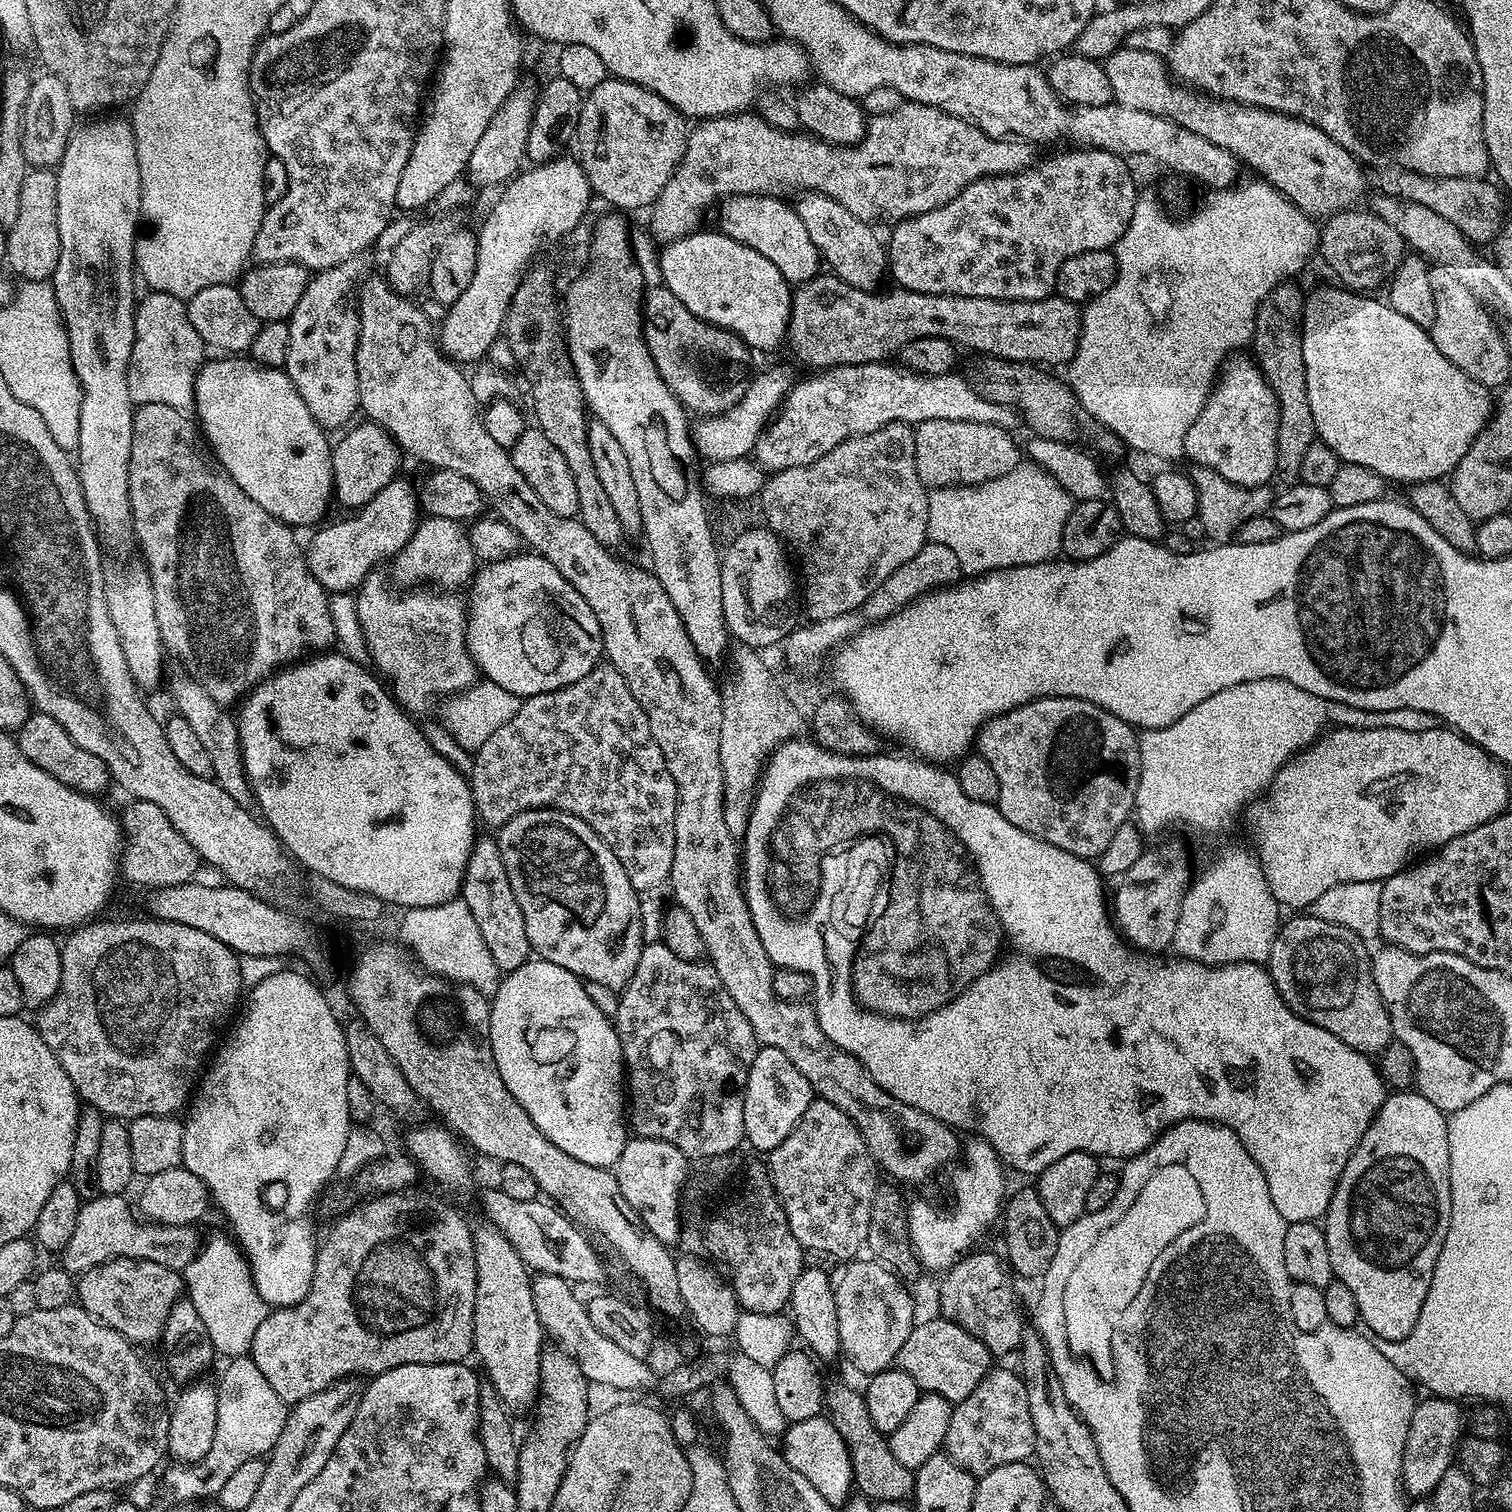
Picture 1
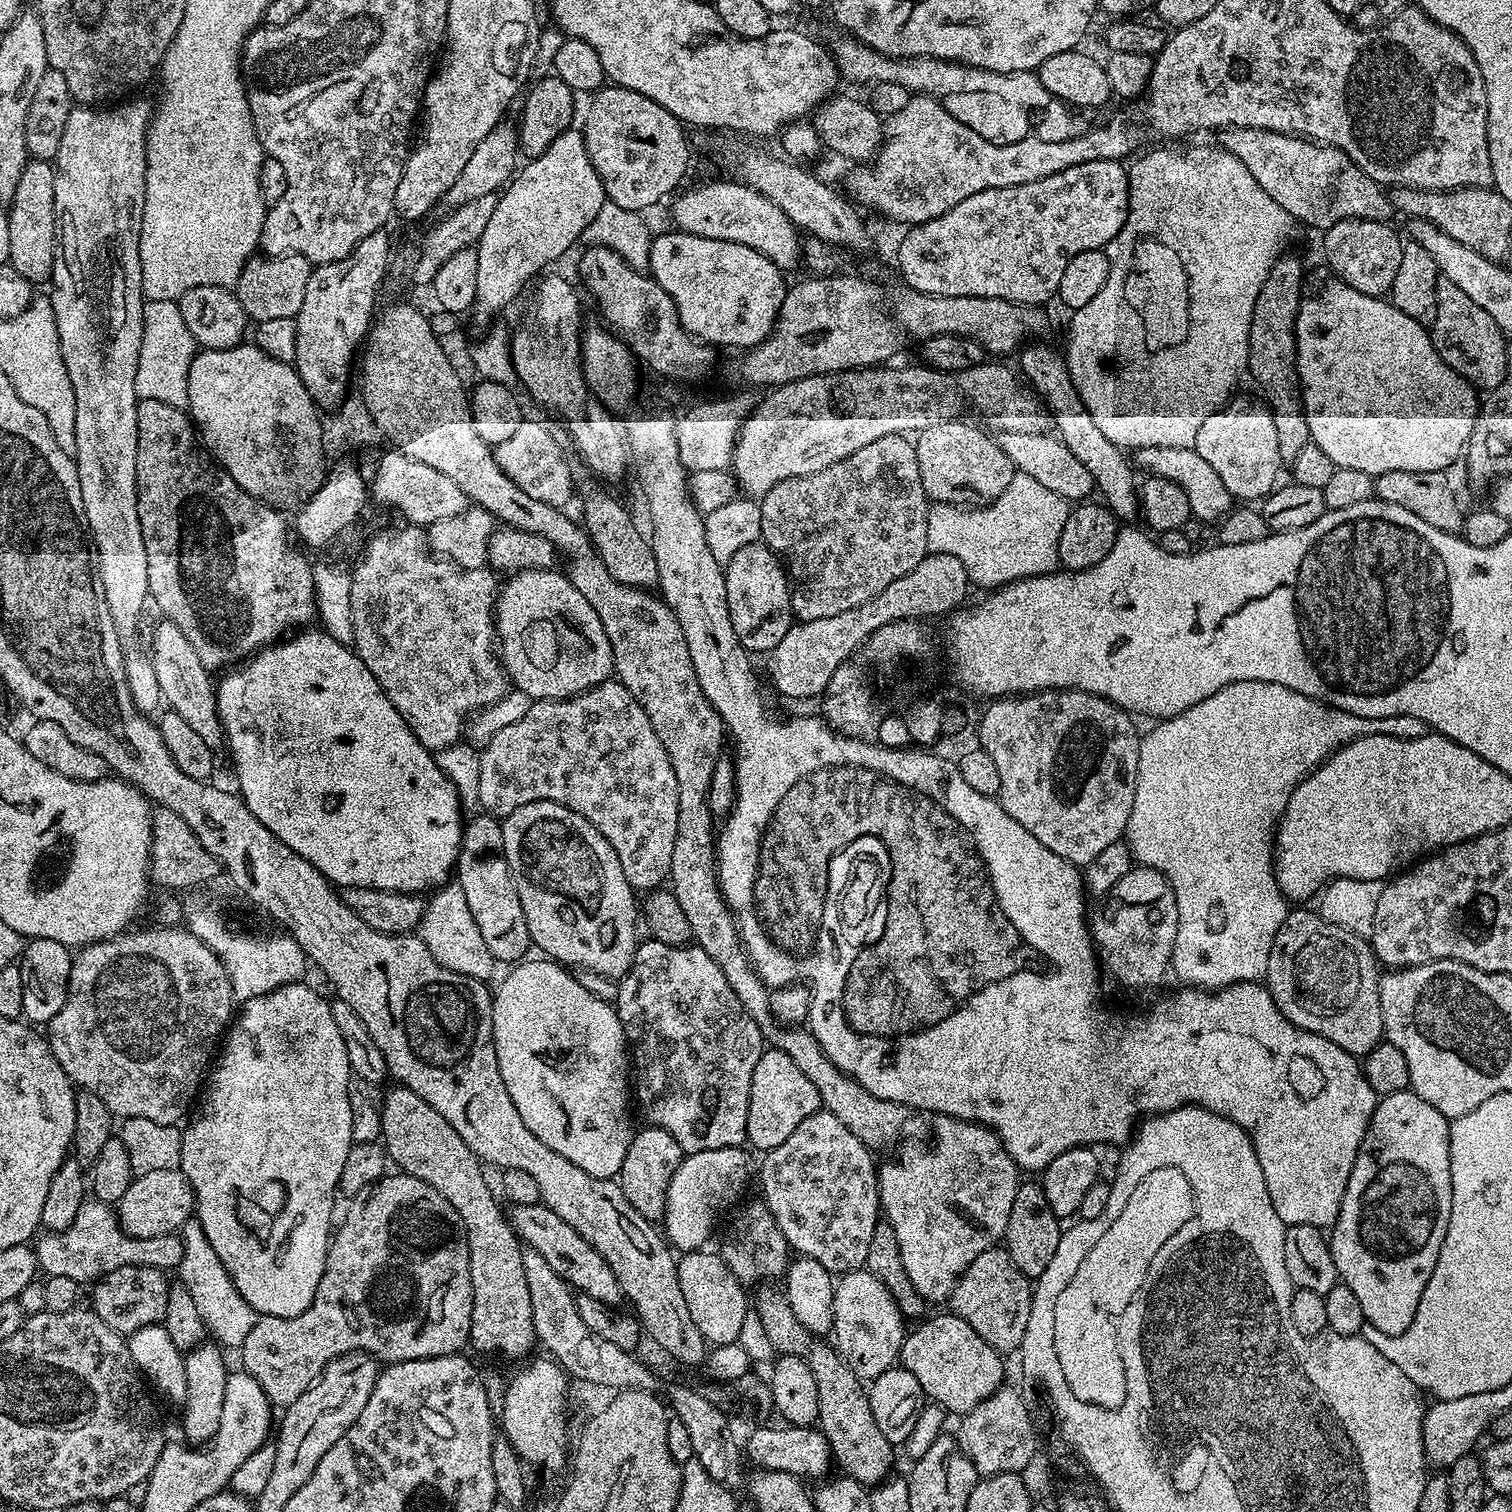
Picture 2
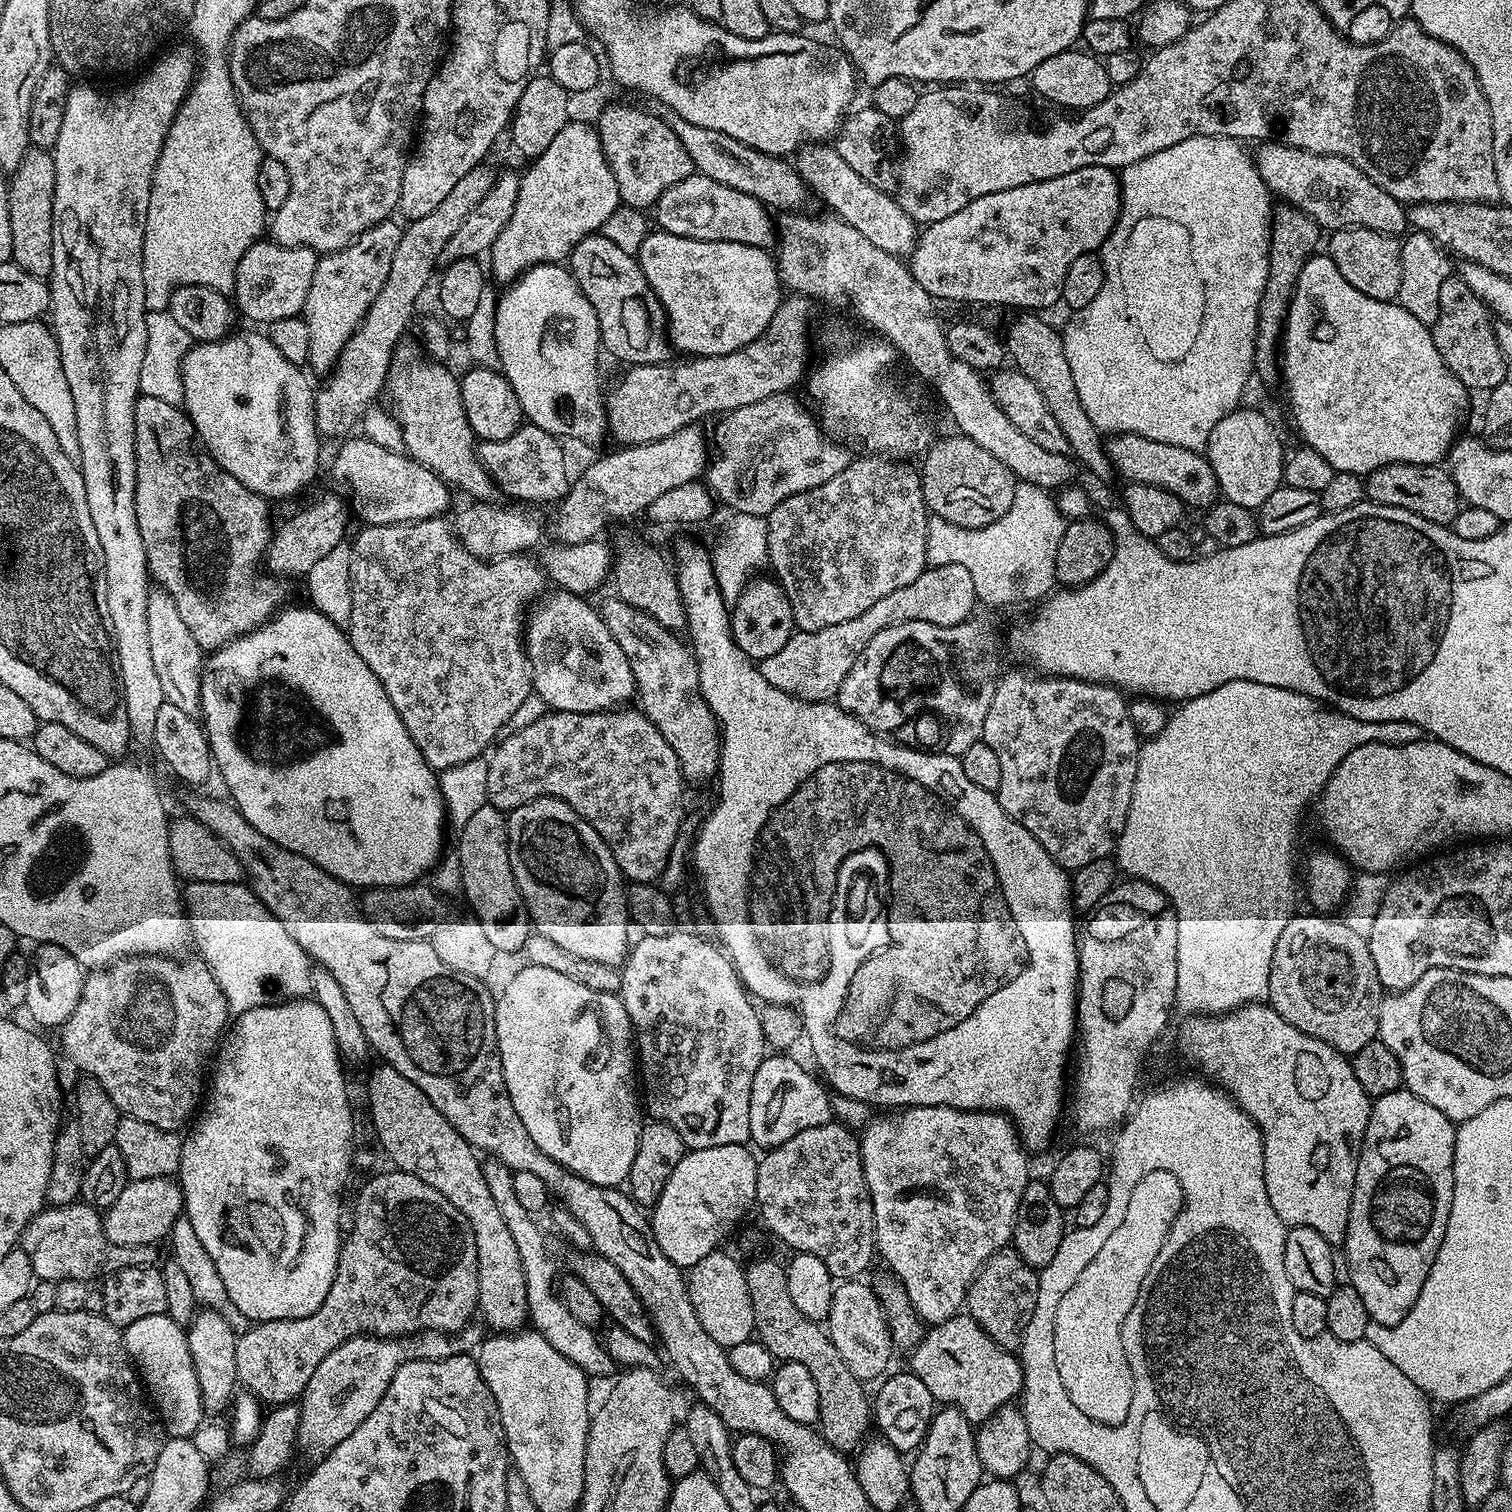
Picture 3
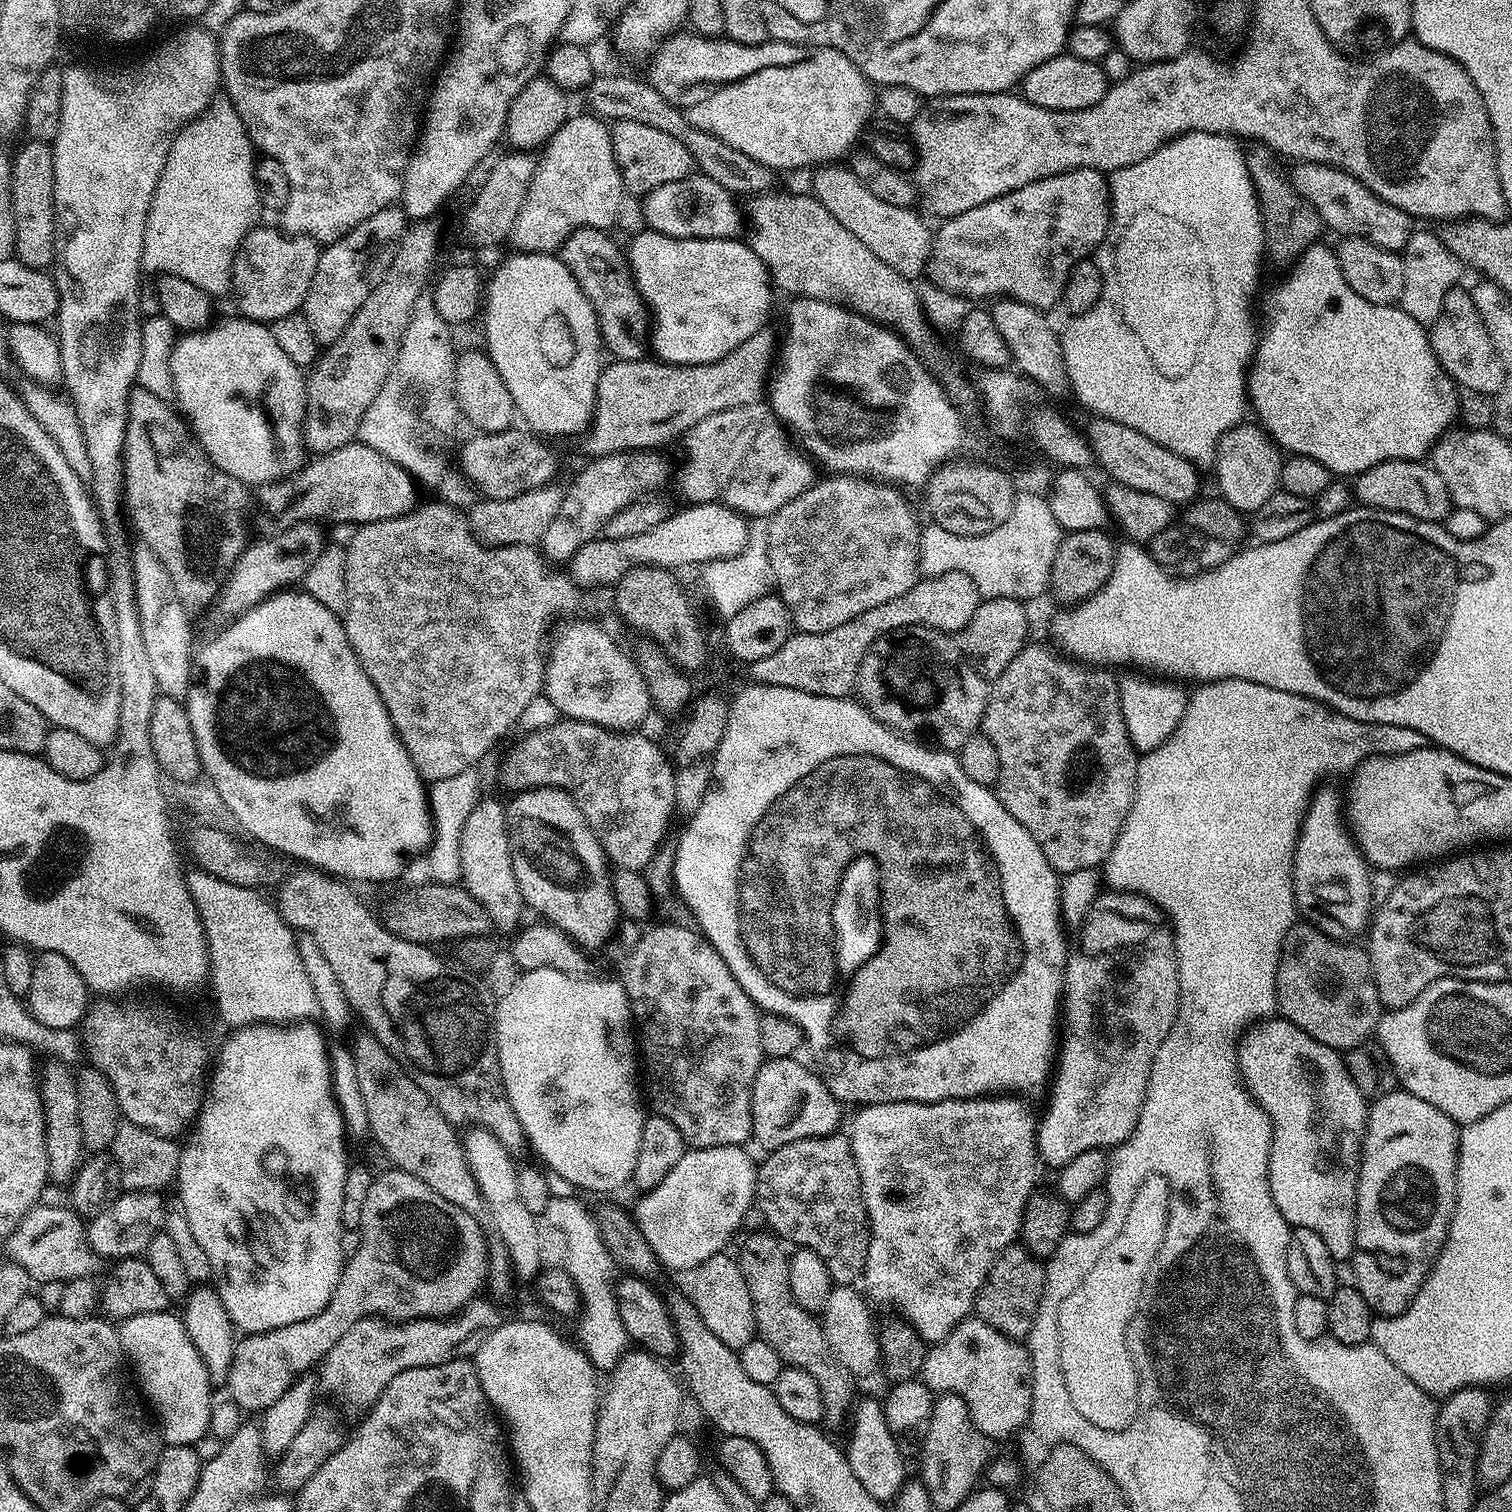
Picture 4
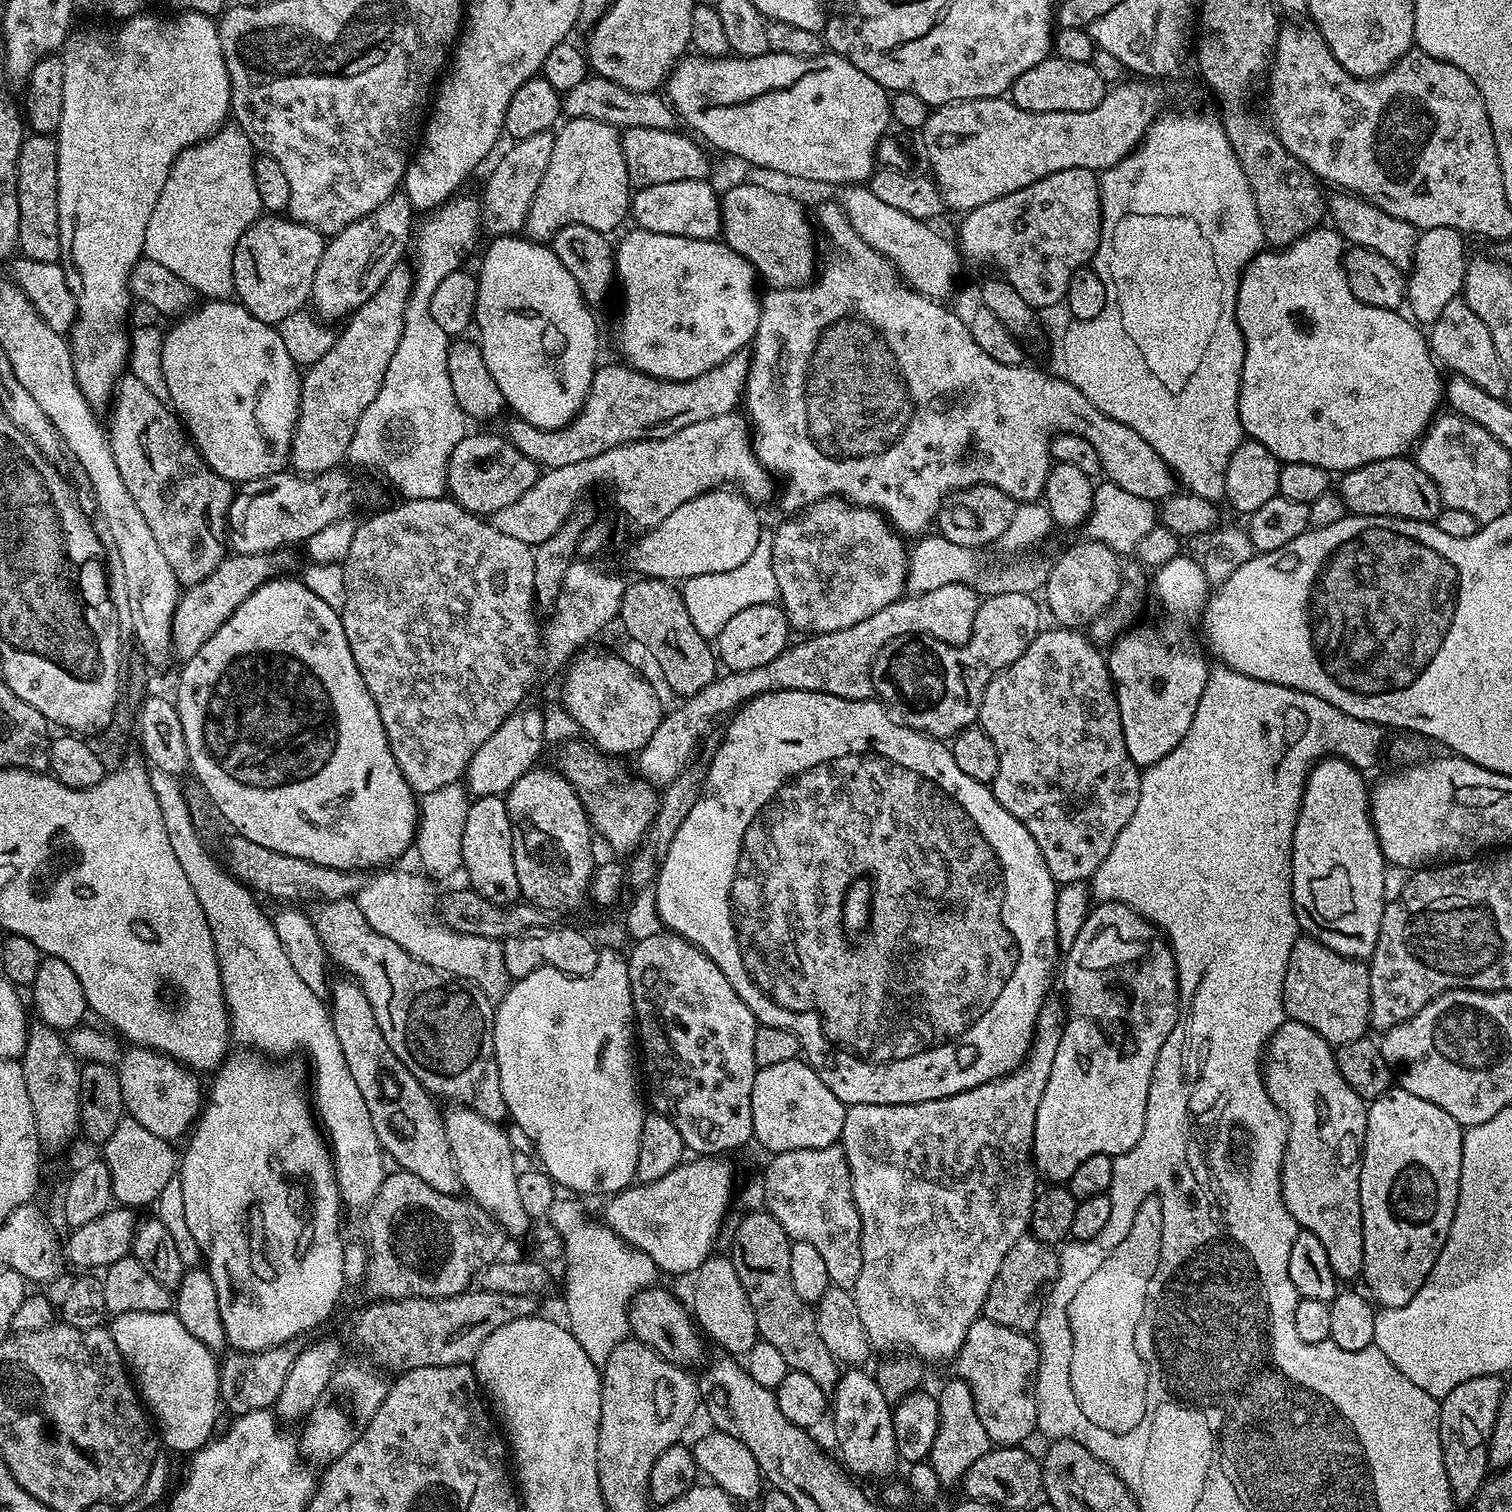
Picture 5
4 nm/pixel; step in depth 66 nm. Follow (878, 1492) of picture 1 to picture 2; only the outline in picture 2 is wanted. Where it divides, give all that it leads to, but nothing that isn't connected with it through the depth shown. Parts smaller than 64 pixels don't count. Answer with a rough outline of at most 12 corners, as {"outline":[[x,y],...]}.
{"outline":[[760,1286],[754,1311],[773,1349],[818,1385],[818,1428],[843,1475],[875,1486],[894,1446],[865,1385],[831,1343]]}

